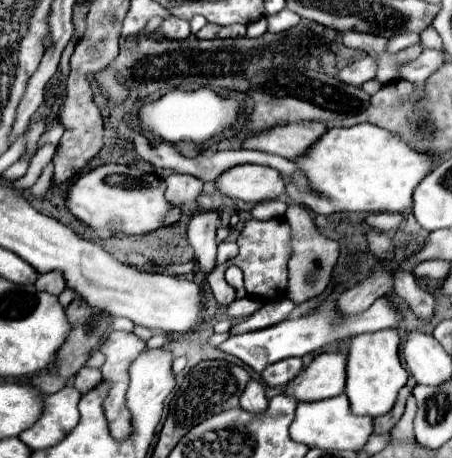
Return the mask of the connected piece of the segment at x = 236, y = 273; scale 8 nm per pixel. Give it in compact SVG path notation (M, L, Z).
M229 267L227 271L227 281L235 287L235 291L237 291L237 299L243 299L243 297L247 297L247 291L245 291L245 287L243 287L243 273L241 273L241 269L239 267Z

